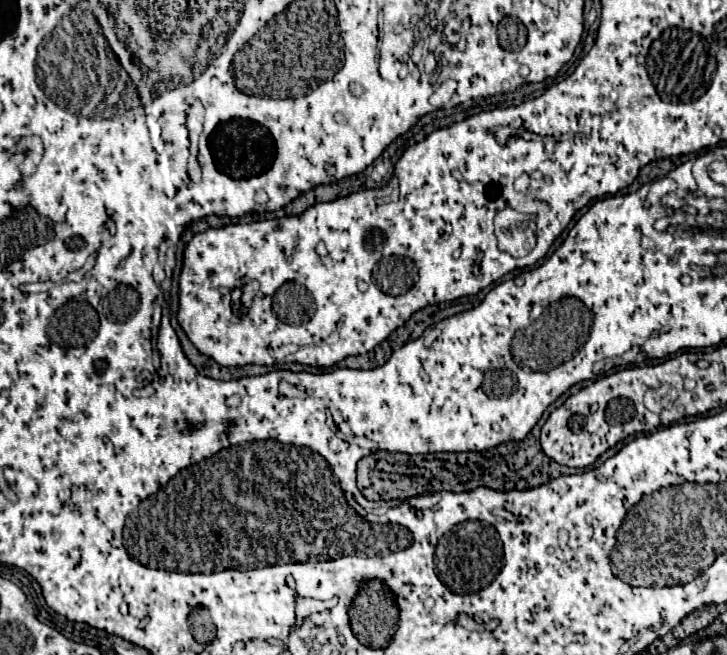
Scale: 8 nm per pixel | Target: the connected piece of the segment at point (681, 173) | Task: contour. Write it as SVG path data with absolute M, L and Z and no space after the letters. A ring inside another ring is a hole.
M692 161L676 167L676 169L672 171L672 177L674 177L678 183L682 183L684 193L694 193L696 183L694 183L694 177L692 177Z

